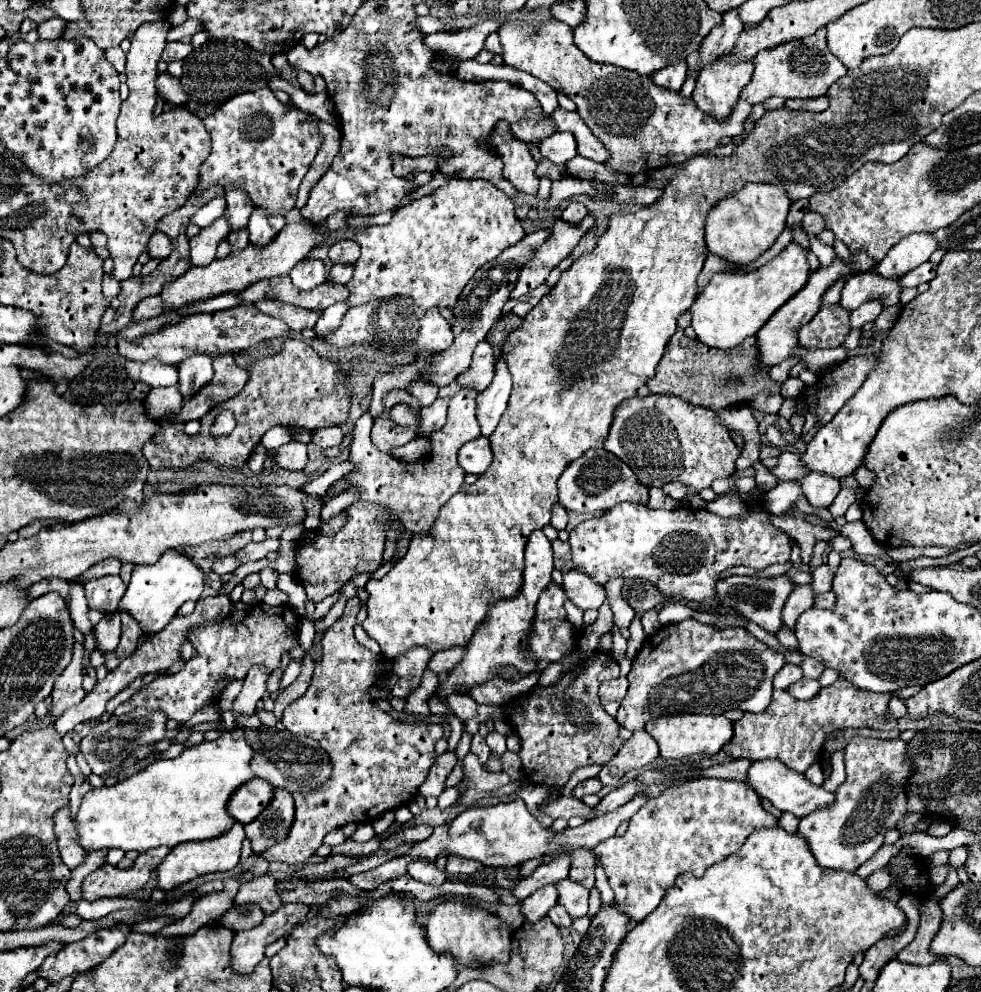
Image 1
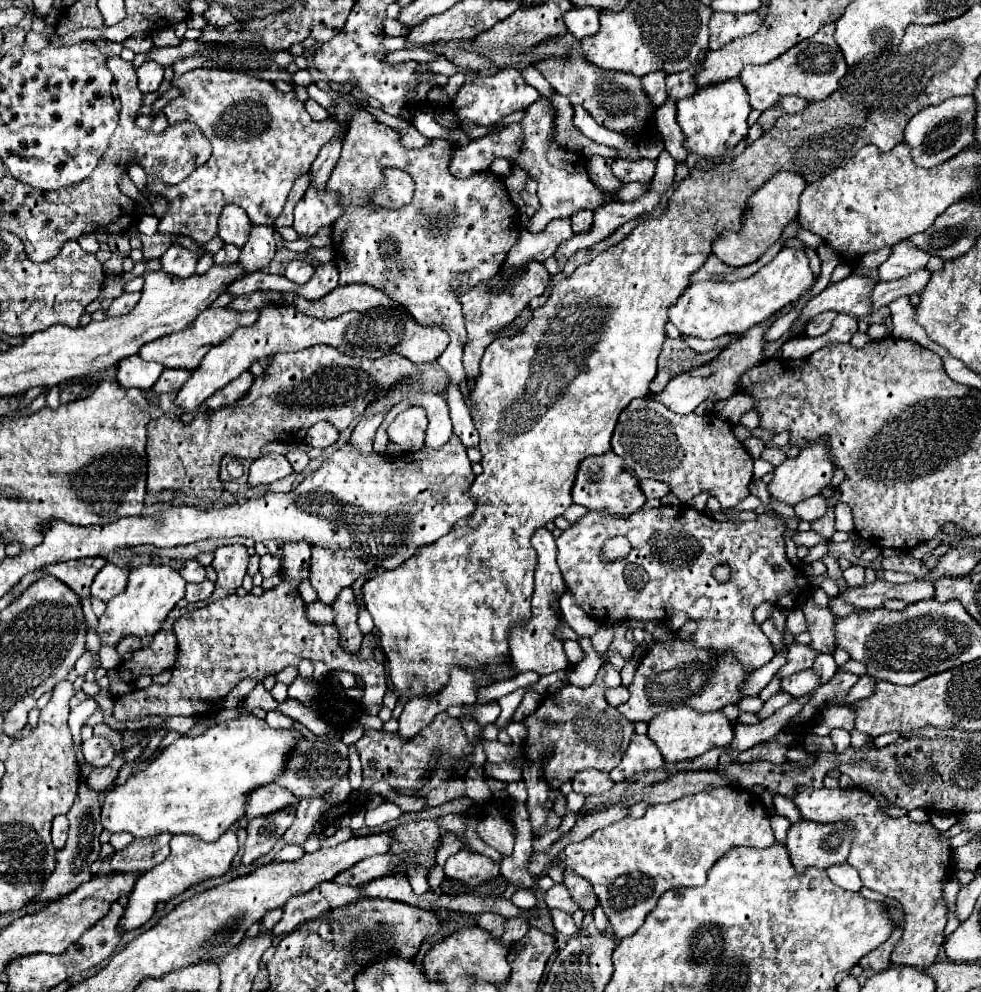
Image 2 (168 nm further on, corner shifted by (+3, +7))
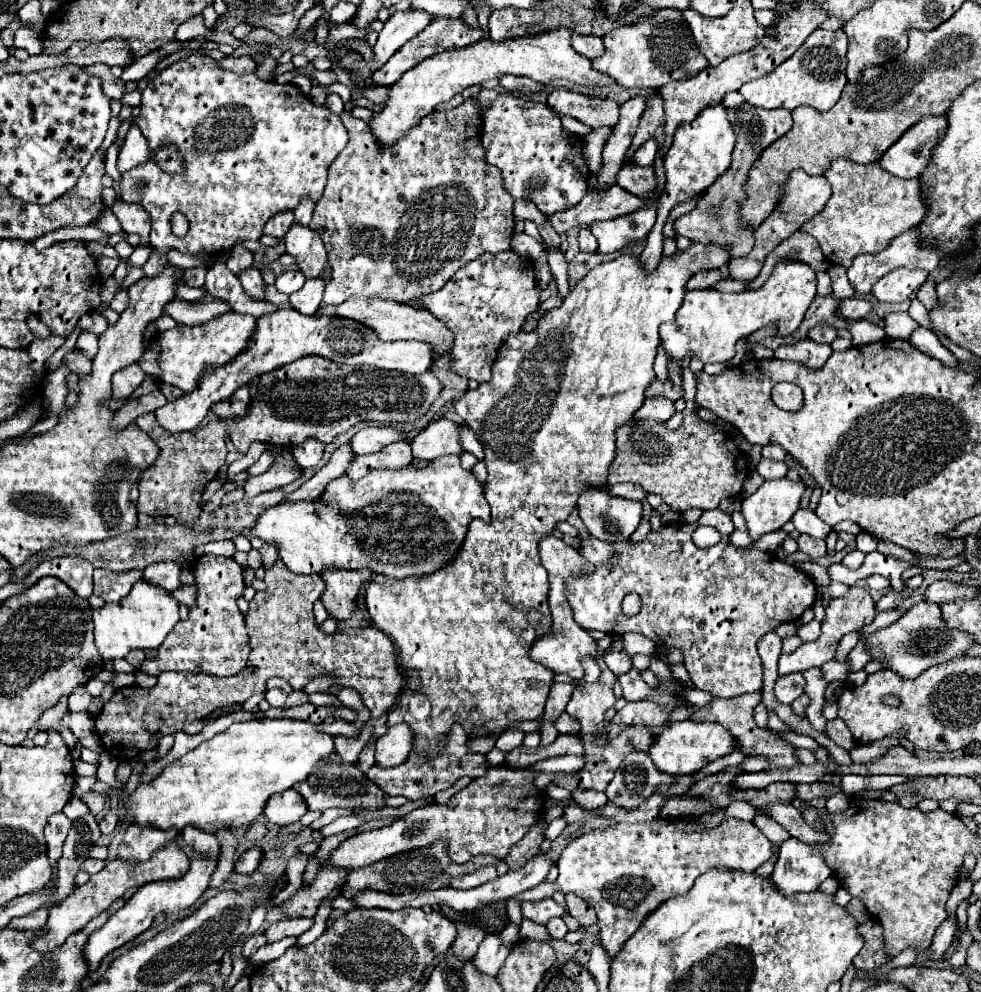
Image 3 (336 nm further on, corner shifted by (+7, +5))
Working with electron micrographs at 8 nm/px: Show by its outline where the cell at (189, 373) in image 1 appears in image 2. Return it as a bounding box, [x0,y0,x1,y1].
[153,368,193,394]

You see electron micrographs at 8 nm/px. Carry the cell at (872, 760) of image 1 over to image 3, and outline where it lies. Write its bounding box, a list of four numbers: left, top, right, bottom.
[771,838,833,896]

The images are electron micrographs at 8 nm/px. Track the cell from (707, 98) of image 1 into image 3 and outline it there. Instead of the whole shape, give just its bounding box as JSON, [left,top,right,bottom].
[639,104,735,270]

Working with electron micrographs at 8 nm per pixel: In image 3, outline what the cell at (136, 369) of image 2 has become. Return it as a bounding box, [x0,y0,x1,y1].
[113,364,145,400]

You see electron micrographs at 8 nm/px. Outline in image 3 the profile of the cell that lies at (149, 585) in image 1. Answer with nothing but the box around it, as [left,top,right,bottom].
[93,582,179,660]

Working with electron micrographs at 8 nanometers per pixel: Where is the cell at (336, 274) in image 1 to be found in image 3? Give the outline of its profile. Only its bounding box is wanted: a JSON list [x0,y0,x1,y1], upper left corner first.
[289,278,325,316]

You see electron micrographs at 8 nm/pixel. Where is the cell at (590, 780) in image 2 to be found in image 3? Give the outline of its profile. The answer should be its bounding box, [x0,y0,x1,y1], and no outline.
[573,790,607,810]

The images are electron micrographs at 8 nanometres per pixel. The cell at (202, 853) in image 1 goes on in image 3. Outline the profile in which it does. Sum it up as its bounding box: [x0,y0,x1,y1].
[83,826,219,974]

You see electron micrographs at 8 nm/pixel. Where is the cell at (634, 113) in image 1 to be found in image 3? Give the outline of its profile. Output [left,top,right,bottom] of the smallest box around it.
[547,90,619,128]

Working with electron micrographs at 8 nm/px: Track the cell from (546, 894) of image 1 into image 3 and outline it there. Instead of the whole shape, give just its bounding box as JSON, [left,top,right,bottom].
[471,934,509,976]

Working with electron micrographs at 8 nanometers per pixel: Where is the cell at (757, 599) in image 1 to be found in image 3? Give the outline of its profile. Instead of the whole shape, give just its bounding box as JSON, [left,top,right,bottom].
[759,632,781,692]

